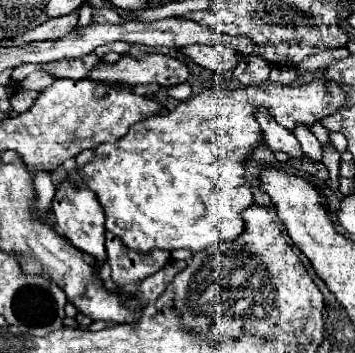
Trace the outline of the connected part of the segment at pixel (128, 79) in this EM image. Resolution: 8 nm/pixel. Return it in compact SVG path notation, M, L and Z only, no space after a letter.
M143 54L139 58L133 56L121 56L117 64L99 62L89 76L93 80L103 80L111 84L149 84L157 82L159 86L175 86L187 80L189 68L175 60L173 56L165 54Z

